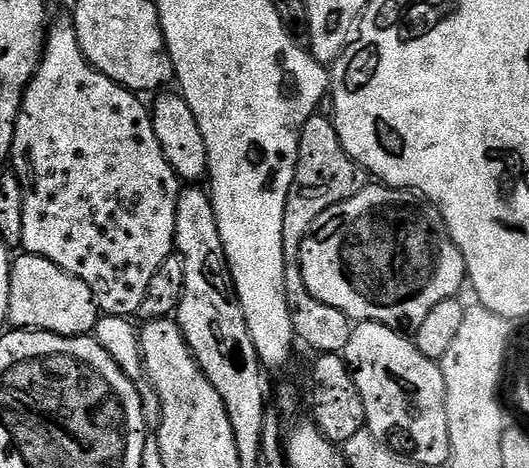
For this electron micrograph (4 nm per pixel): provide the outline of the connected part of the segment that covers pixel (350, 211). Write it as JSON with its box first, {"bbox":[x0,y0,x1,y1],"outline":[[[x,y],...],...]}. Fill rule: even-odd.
{"bbox":[300,183,466,331],"outline":[[[369,183],[365,189],[358,191],[358,195],[354,195],[354,199],[346,199],[342,203],[330,207],[330,211],[322,211],[322,215],[318,215],[318,223],[314,223],[312,233],[306,235],[300,248],[300,266],[302,267],[302,279],[306,283],[310,295],[314,295],[314,299],[326,303],[326,307],[338,307],[338,311],[345,313],[353,323],[373,321],[397,331],[414,331],[418,327],[422,327],[426,315],[430,315],[433,307],[438,307],[438,303],[442,303],[446,299],[456,297],[459,289],[463,285],[465,288],[466,285],[464,260],[460,254],[460,248],[449,237],[448,228],[440,212],[430,202],[424,200],[419,193],[413,193],[407,189],[390,189],[383,183]]]}

